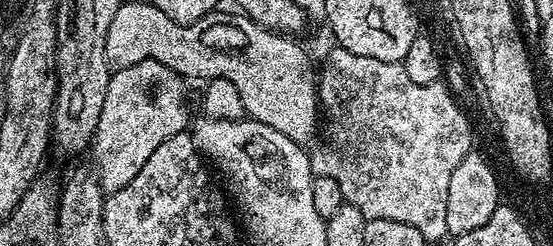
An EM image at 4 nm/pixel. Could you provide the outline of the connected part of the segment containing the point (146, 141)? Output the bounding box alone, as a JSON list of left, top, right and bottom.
[92,59,187,192]

